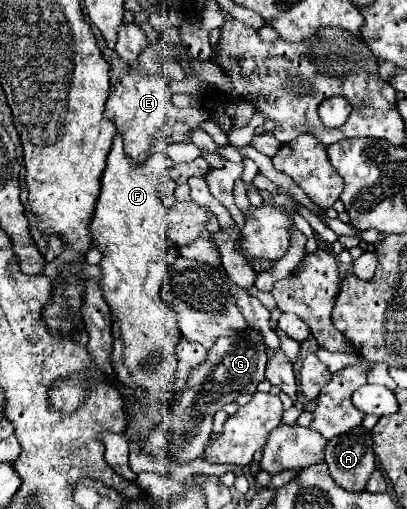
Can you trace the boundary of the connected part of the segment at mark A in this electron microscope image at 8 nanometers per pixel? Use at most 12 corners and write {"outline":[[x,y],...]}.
{"outline":[[358,426],[326,444],[324,464],[348,492],[374,472],[372,436]]}

